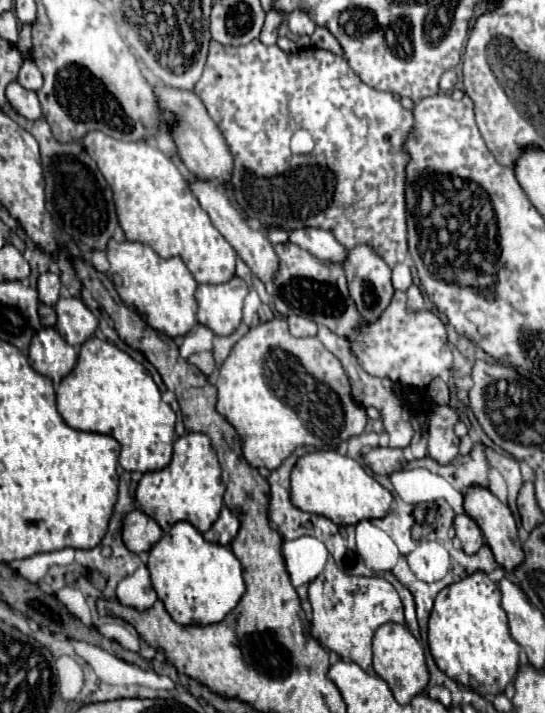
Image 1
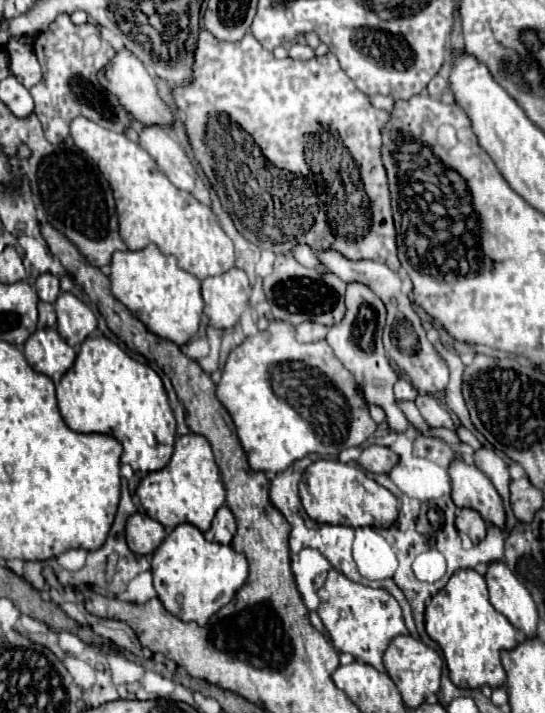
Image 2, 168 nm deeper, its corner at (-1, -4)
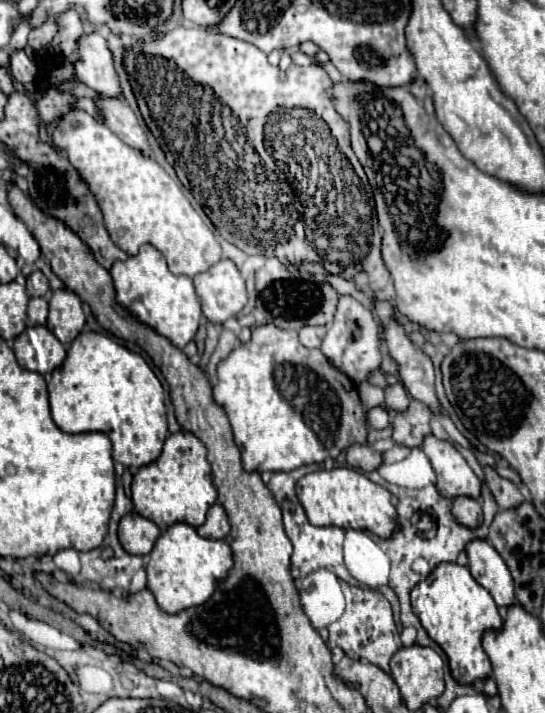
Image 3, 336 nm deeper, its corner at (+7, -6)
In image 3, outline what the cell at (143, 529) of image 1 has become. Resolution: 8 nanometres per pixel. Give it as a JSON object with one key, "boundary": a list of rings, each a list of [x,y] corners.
{"boundary":[[[138,512],[126,514],[118,526],[118,536],[120,536],[122,548],[126,552],[138,554],[138,556],[144,556],[152,550],[158,534],[160,534],[160,528],[154,522],[142,518]]]}

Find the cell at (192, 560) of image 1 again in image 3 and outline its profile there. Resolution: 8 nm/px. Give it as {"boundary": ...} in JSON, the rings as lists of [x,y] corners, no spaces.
{"boundary":[[[178,522],[168,526],[156,540],[154,550],[150,552],[148,572],[148,590],[156,596],[160,608],[168,614],[176,614],[184,608],[198,606],[210,598],[218,582],[228,576],[232,568],[232,552],[226,540],[212,540],[198,536],[194,526]]]}

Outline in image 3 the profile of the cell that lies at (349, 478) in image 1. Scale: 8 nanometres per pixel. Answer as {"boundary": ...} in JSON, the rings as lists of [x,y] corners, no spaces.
{"boundary":[[[336,466],[332,470],[320,470],[306,474],[298,480],[298,500],[302,502],[310,524],[314,526],[338,526],[338,528],[354,528],[354,530],[368,530],[380,538],[390,538],[396,528],[396,508],[392,504],[392,494],[366,478],[362,472]]]}

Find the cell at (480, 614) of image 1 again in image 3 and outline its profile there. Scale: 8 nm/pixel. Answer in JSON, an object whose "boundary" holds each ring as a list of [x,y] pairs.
{"boundary":[[[456,562],[438,564],[428,578],[412,588],[412,608],[428,636],[446,652],[450,672],[460,684],[486,680],[492,674],[490,660],[482,650],[482,634],[486,630],[500,630],[502,618],[490,592],[472,578],[466,566]]]}

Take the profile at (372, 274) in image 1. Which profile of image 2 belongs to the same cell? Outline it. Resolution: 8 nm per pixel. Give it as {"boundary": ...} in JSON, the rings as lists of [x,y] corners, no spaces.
{"boundary":[[[350,282],[346,290],[346,316],[340,324],[334,324],[328,330],[326,342],[334,350],[336,358],[344,364],[344,368],[350,370],[350,374],[356,378],[360,394],[366,398],[366,402],[380,406],[386,412],[386,422],[390,430],[396,434],[402,434],[408,428],[408,420],[400,410],[392,392],[392,386],[398,380],[398,376],[390,368],[388,356],[382,346],[384,322],[386,322],[386,306],[382,304],[382,300],[378,300],[378,296],[374,296],[374,292],[366,288],[366,284]]]}

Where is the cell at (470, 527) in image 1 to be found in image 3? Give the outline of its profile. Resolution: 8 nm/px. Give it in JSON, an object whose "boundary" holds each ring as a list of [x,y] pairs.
{"boundary":[[[466,496],[454,498],[452,514],[460,524],[468,528],[476,528],[482,524],[482,504],[476,498],[466,498]]]}

